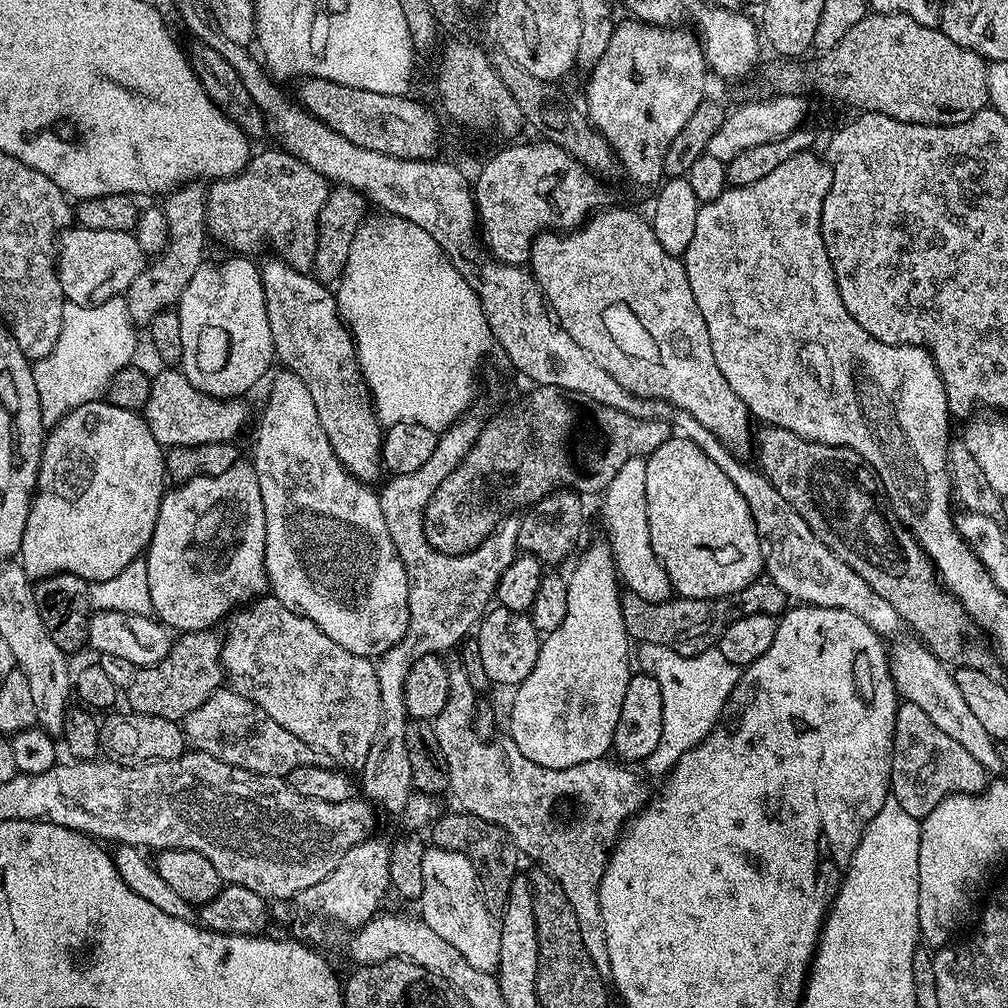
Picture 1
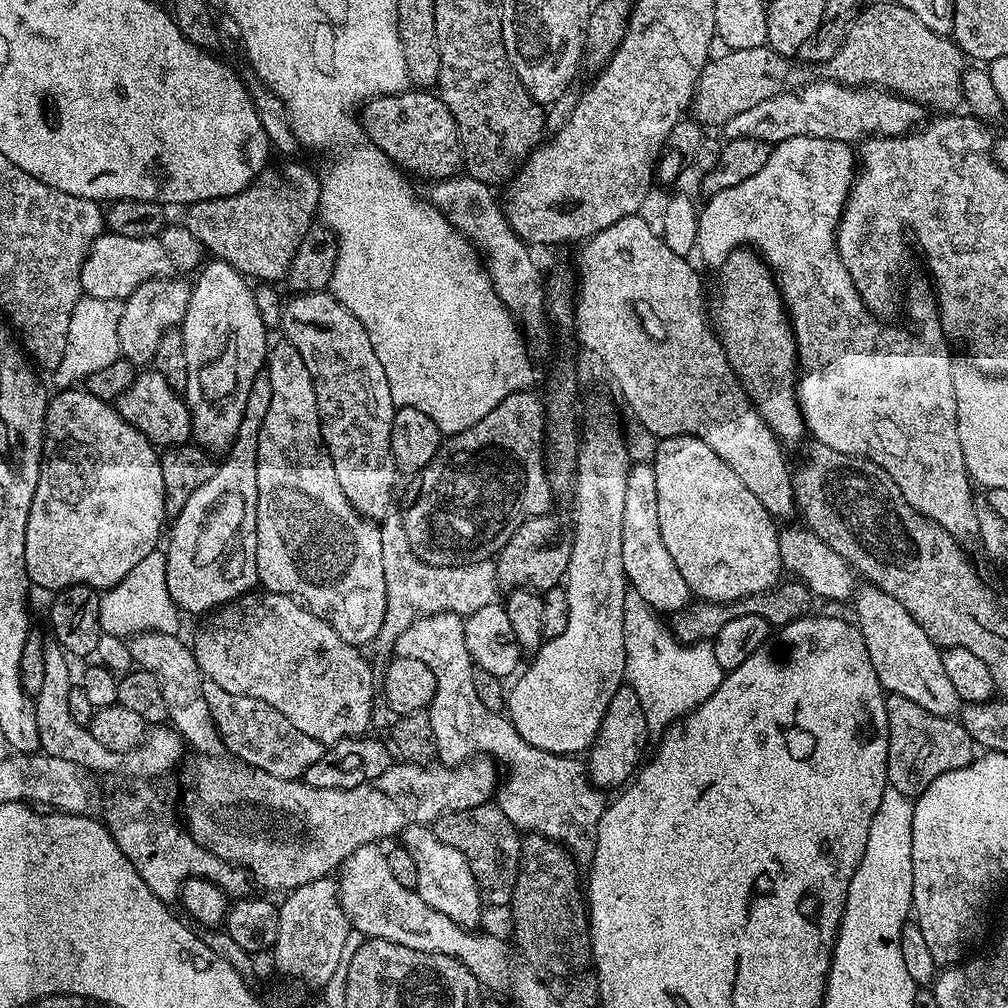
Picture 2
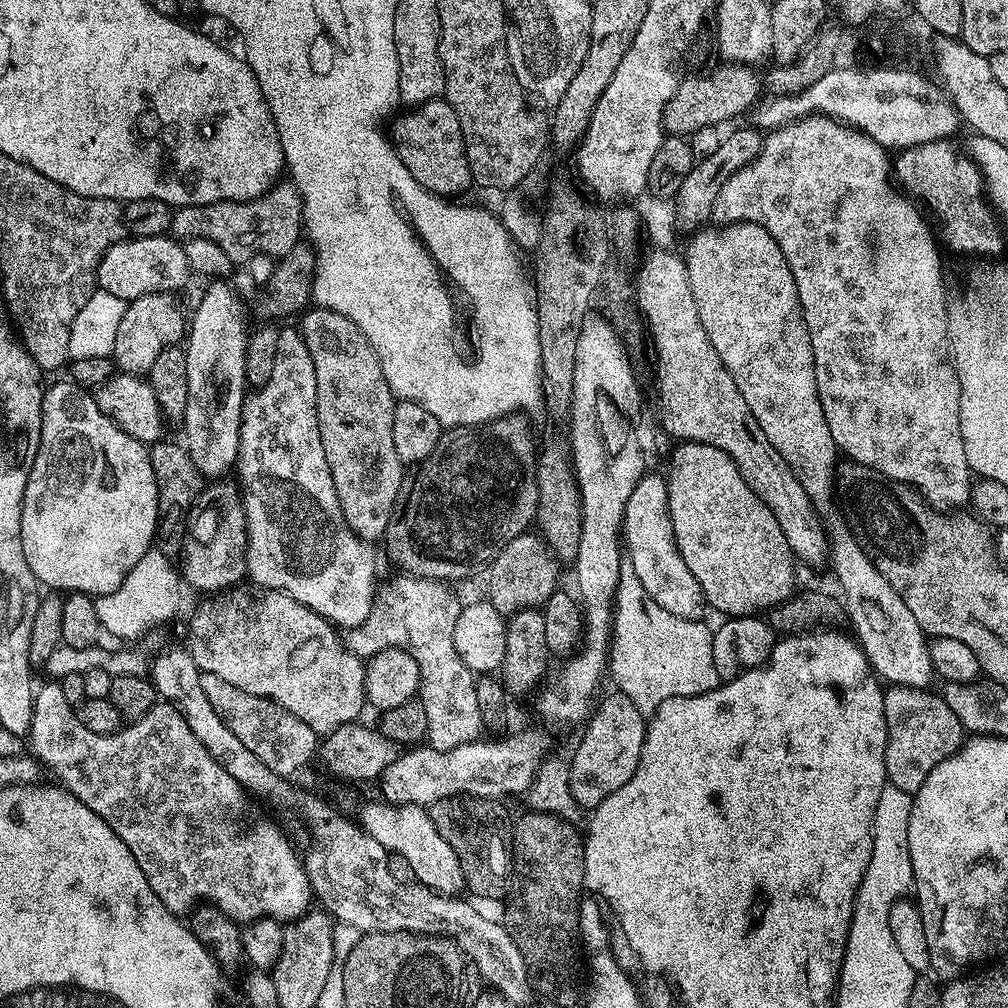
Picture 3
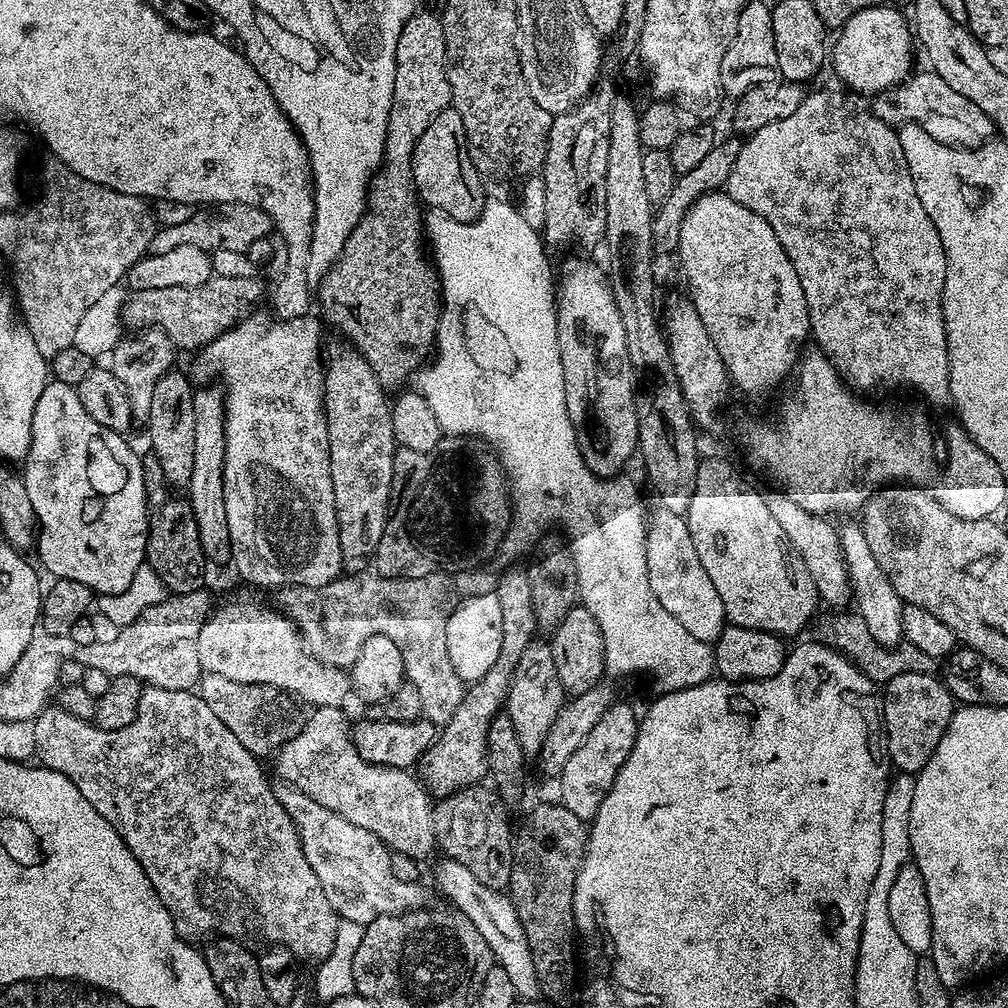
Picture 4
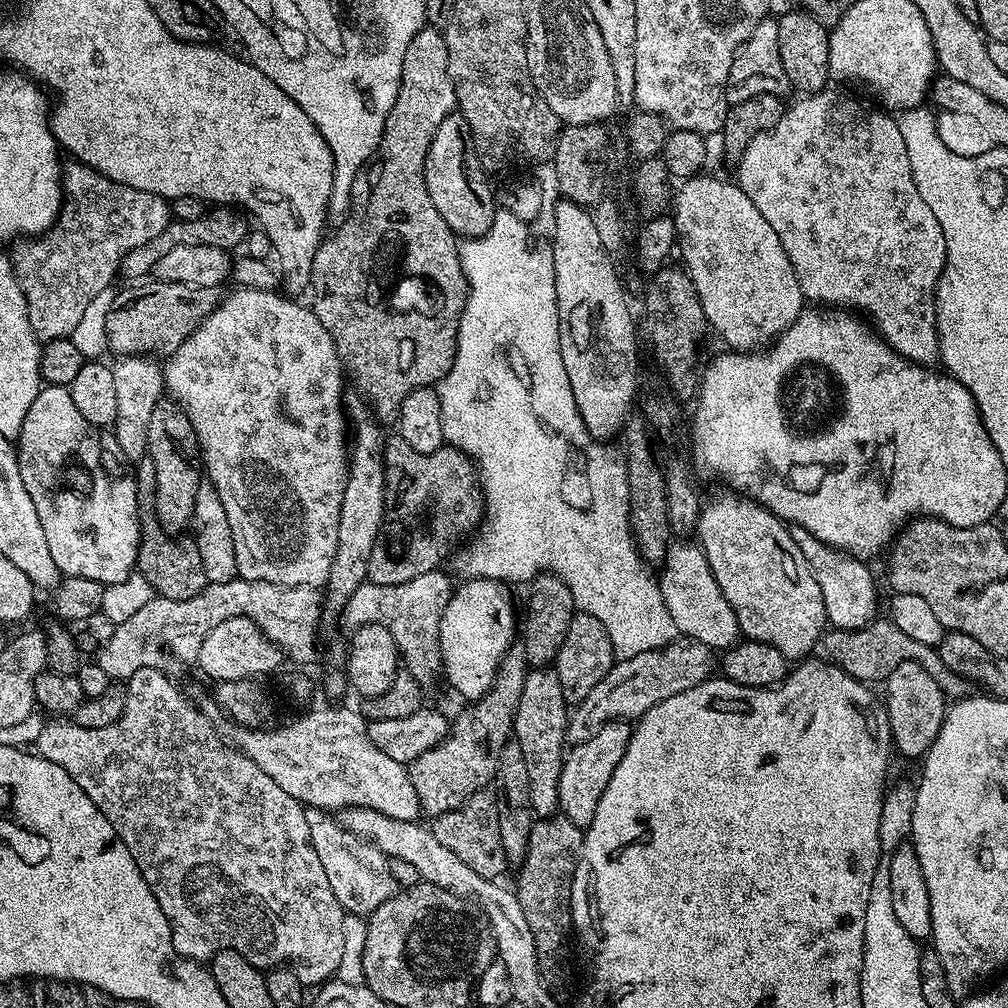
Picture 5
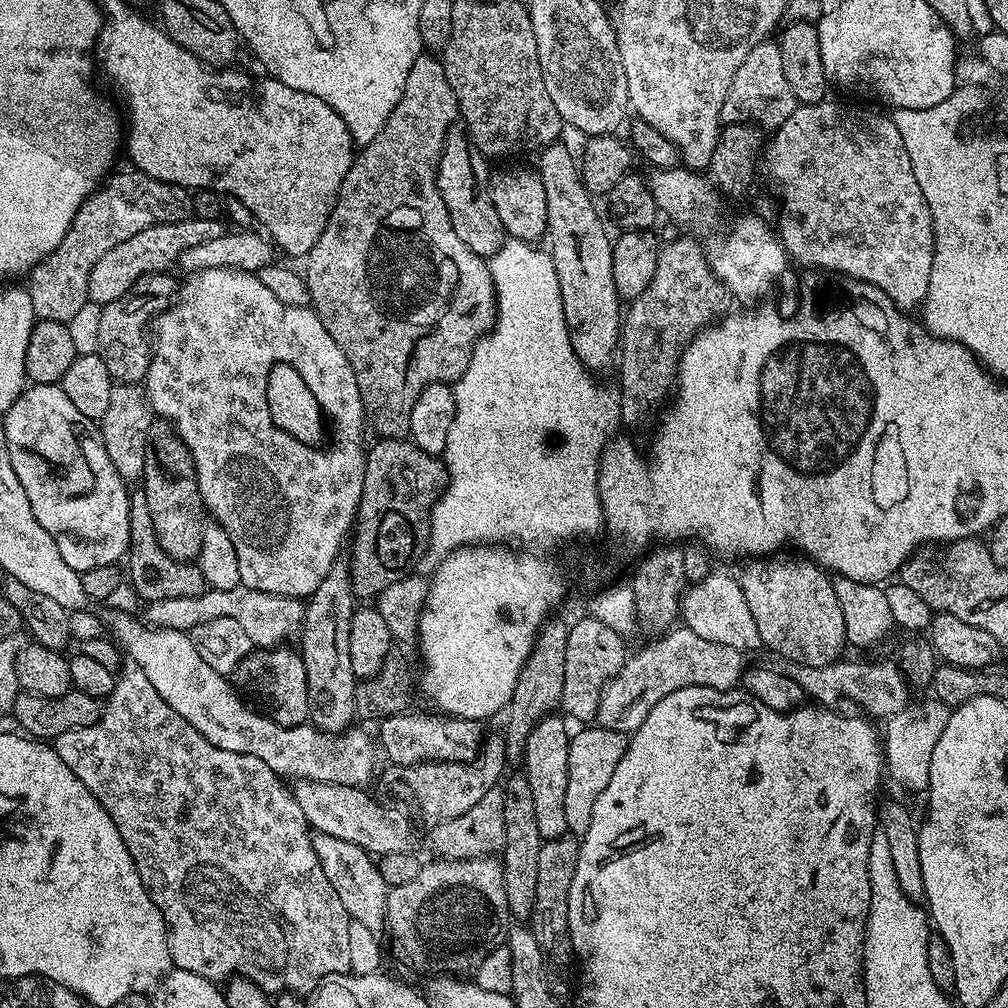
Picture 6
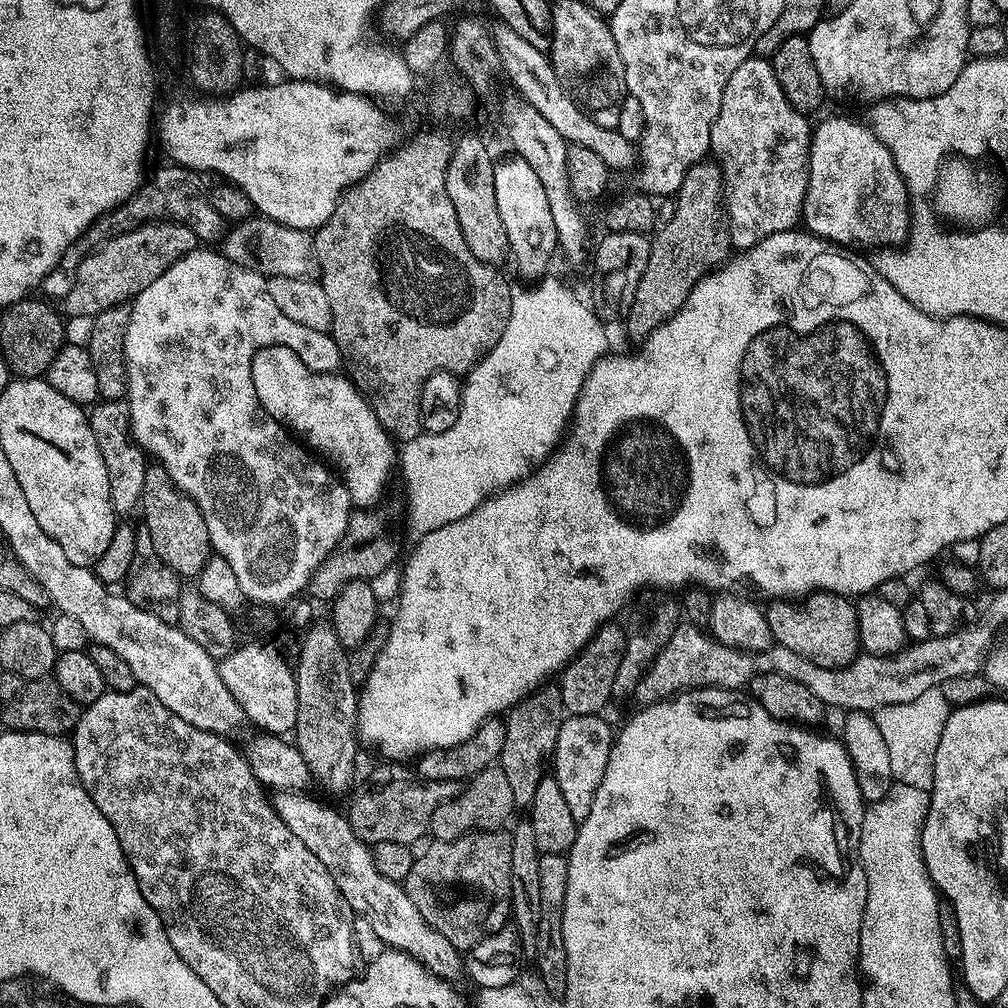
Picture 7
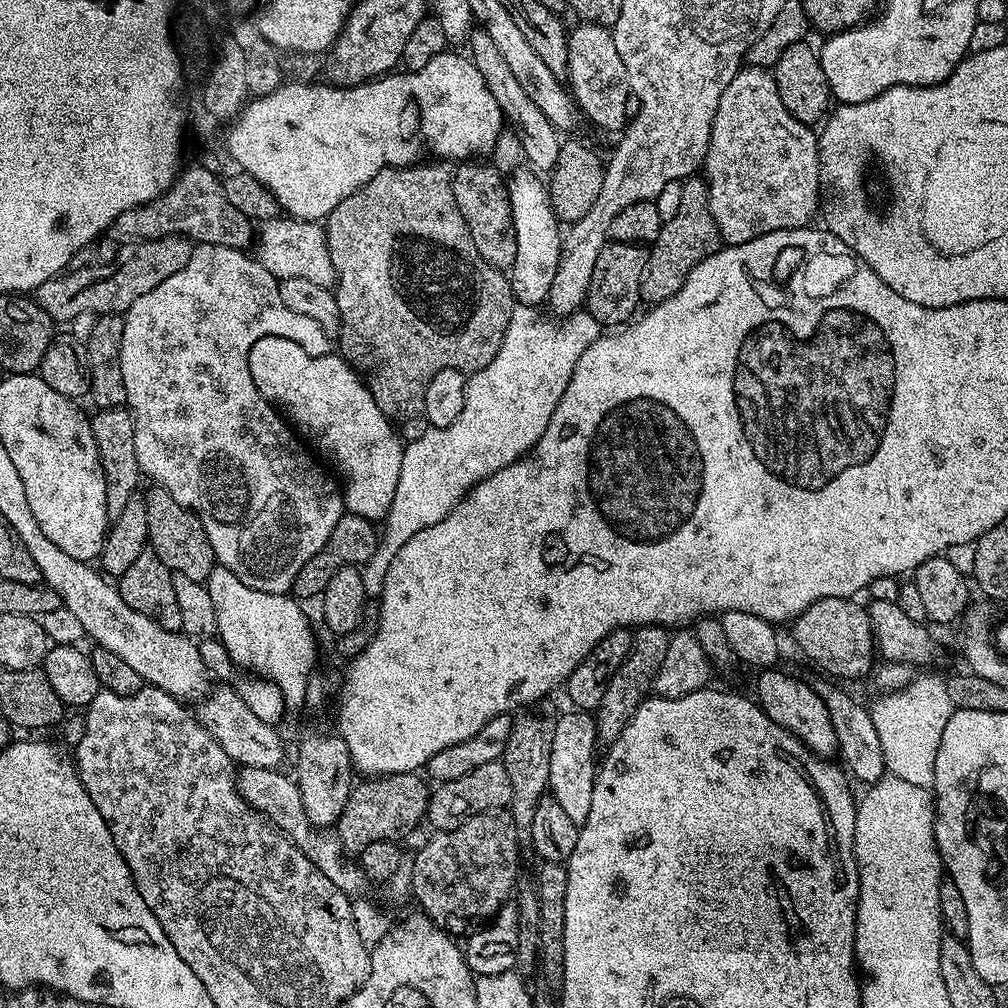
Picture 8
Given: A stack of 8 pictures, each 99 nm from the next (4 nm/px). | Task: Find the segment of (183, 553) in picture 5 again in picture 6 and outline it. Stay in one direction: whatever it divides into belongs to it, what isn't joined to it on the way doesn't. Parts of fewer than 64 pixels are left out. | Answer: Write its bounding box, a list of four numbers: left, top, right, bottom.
[126,490,206,600]

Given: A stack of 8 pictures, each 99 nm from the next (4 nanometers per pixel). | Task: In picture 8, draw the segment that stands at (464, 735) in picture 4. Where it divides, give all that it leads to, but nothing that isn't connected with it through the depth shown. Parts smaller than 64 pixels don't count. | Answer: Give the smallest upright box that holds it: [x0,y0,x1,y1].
[334,772,429,854]

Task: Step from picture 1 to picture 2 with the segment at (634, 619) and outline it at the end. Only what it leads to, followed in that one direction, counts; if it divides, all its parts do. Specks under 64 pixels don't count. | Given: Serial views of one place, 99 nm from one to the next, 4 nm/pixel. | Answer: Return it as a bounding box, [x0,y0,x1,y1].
[675,582,814,644]

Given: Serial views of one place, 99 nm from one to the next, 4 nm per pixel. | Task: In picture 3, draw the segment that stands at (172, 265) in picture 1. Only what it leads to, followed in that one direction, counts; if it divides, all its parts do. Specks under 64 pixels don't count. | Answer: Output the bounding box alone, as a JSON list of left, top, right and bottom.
[111,294,186,377]

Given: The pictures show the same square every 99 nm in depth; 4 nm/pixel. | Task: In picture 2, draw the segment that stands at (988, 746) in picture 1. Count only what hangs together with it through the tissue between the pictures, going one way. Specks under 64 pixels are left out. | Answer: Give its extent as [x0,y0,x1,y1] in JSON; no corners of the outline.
[855,583,962,717]

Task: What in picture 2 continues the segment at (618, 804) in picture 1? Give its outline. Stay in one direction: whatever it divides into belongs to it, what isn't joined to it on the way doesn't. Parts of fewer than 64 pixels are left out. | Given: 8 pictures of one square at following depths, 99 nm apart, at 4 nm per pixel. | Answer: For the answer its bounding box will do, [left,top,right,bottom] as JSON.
[395,612,606,866]

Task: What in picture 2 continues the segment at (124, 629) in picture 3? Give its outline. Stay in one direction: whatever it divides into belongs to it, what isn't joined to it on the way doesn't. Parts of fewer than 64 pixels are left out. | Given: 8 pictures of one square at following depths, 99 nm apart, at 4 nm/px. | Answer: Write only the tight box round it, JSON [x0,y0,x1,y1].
[98,550,182,638]

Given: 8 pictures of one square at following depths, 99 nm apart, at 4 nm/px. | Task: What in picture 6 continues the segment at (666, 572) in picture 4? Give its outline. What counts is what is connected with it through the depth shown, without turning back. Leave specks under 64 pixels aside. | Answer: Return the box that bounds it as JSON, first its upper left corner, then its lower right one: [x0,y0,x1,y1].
[680,570,761,652]

